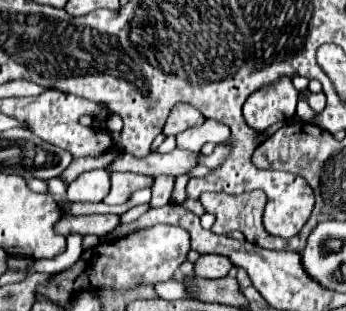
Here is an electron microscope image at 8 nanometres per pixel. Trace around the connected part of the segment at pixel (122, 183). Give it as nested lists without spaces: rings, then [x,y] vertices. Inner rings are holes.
[[[110,173],[110,195],[104,199],[111,205],[122,205],[130,199],[130,195],[138,189],[152,187],[154,179],[148,179],[146,175],[134,175],[134,173]]]

